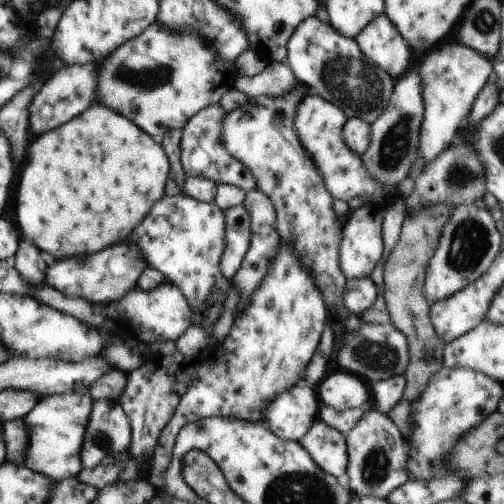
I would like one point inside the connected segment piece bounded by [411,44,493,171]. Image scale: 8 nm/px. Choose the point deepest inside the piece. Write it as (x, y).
(448, 104)

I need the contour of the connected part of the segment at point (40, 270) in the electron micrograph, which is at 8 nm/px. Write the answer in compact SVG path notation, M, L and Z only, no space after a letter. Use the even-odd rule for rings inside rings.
M20 237L14 258L17 271L30 287L38 287L44 282L49 265L35 244Z

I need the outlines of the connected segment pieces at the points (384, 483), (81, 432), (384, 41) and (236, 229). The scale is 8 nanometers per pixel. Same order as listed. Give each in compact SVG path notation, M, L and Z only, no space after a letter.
M372 405L367 407L364 416L347 432L347 473L349 488L358 497L374 496L387 499L388 495L406 481L410 480L407 464L409 461L409 446L404 440L399 428Z
M66 392L60 396L40 398L36 408L22 418L28 435L23 464L52 480L78 476L83 469L81 450L92 404L92 398L82 392Z
M385 13L374 17L370 24L355 39L361 51L367 56L370 64L376 63L380 68L384 68L392 78L402 76L406 72L406 68L410 68L410 64L412 64L412 50L410 50L410 46L404 42L404 38L400 36L398 29Z
M244 205L227 208L225 214L225 243L220 268L230 280L240 268L251 245L251 224L249 212Z

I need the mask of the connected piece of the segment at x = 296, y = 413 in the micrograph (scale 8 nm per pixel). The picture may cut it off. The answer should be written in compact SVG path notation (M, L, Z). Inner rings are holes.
M298 386L298 388L292 388L290 392L278 396L264 412L266 416L266 422L270 426L270 430L276 432L278 438L282 440L294 440L299 441L309 430L314 422L318 419L320 400L314 400L314 392L312 388L308 386Z

